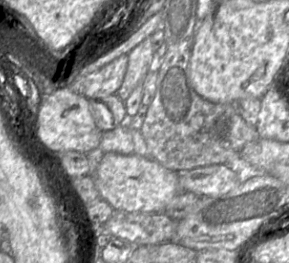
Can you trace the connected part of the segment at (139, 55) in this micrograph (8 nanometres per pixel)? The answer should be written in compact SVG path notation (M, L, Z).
M150 36L128 53L127 70L117 96L125 101L135 87L144 80L153 61L154 50Z

